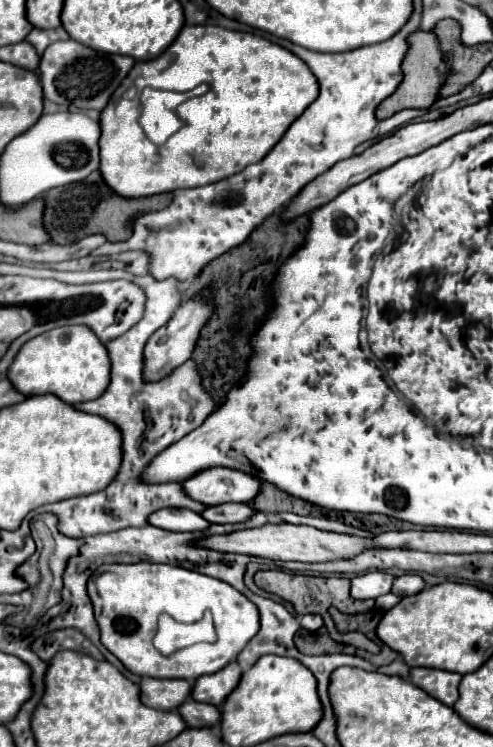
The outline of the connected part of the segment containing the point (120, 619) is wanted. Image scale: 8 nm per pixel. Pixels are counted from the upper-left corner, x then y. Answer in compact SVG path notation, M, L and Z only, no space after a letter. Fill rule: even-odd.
M103 565L93 571L87 581L87 593L93 603L95 621L101 631L101 643L135 675L141 677L177 677L197 679L201 675L215 673L233 661L239 651L259 631L257 607L225 581L177 567L177 565ZM203 611L211 611L217 631L215 643L199 643L173 655L161 655L153 647L153 635L157 633L159 615L185 615L201 619ZM161 665L181 667L161 667Z

